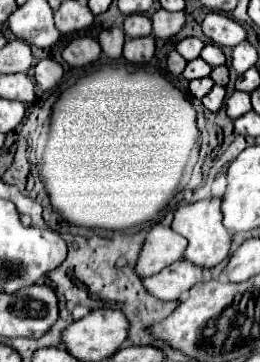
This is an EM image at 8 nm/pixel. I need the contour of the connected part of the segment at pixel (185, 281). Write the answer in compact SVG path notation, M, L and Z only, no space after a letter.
M176 261L174 265L168 265L160 273L146 277L144 287L162 301L180 299L182 293L188 293L192 285L202 281L204 271L206 271L204 267L200 269L200 265L194 265L190 261Z

